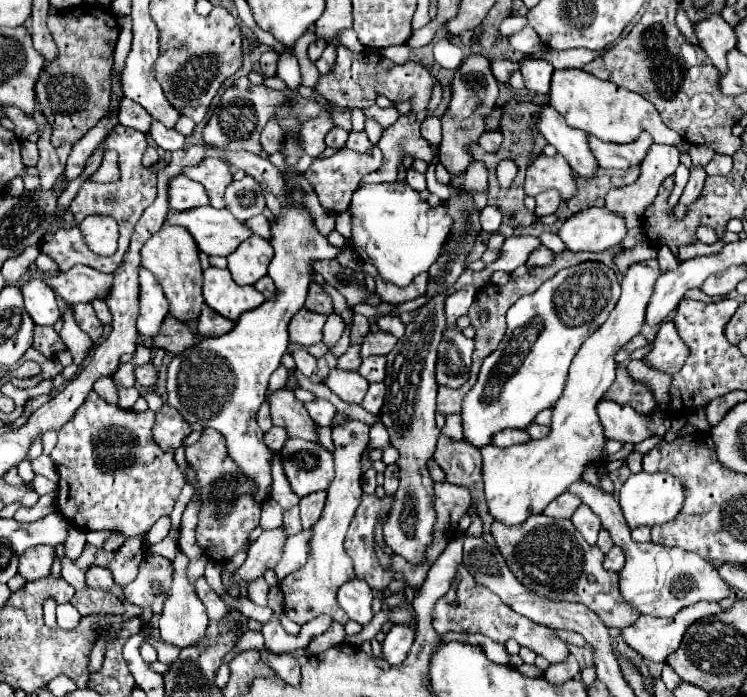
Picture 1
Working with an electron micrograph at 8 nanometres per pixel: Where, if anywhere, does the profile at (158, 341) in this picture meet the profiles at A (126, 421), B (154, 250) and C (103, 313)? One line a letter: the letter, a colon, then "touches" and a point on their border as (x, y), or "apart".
A: apart
B: touches (177, 319)
C: apart

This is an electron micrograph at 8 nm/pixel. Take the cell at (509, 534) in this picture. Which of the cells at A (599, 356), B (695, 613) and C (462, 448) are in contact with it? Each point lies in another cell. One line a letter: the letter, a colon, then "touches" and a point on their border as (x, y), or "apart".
A: touches (517, 523)
B: touches (632, 623)
C: touches (491, 533)

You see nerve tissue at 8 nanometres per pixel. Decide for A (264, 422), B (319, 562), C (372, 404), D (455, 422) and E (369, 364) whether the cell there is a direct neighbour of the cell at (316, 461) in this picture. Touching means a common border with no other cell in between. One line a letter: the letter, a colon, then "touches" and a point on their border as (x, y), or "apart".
A: apart
B: touches (334, 471)
C: apart
D: apart
E: apart

